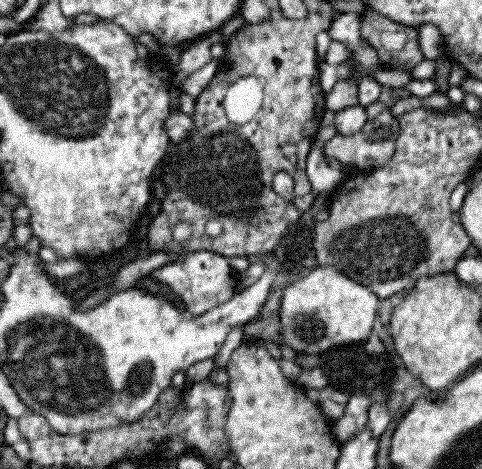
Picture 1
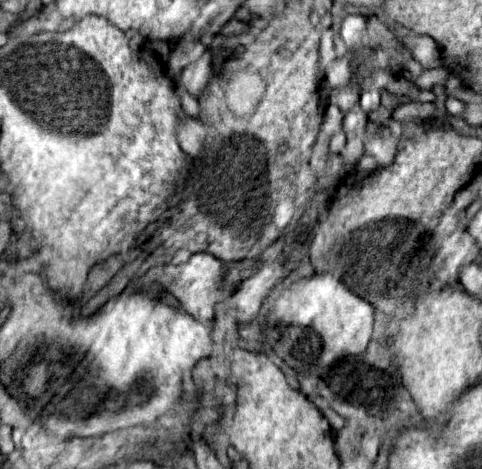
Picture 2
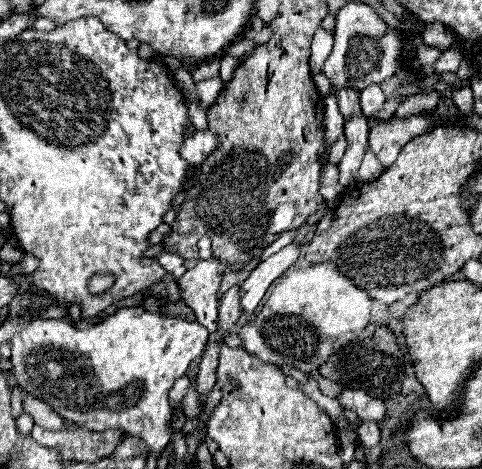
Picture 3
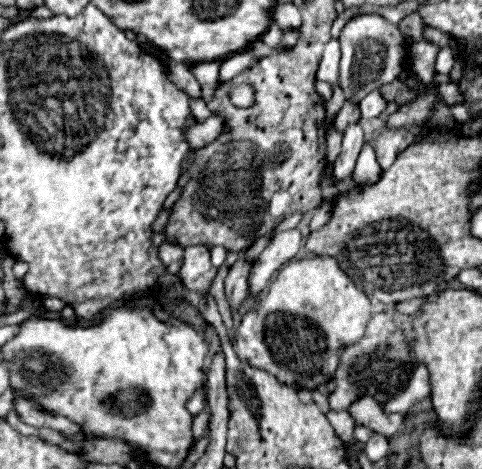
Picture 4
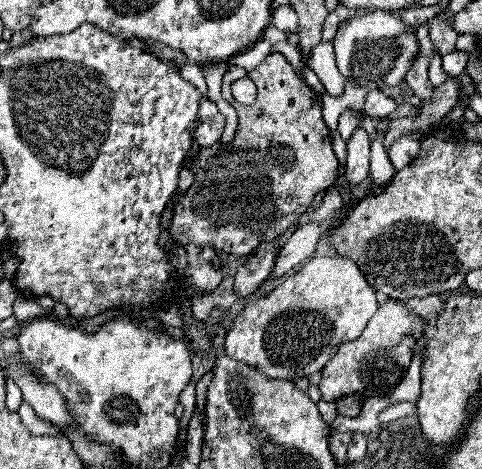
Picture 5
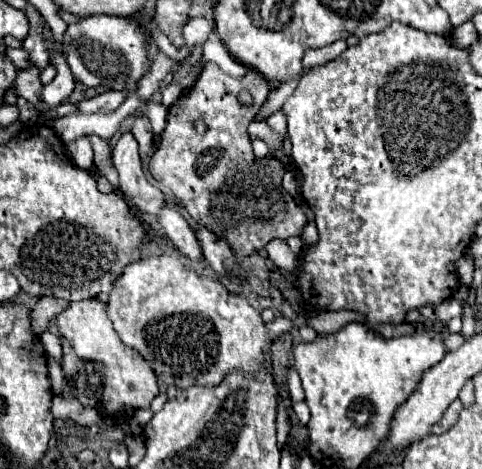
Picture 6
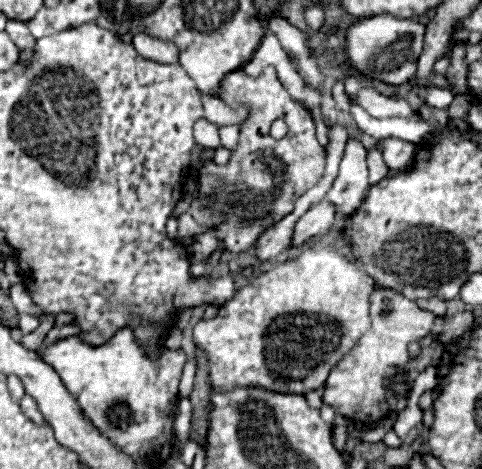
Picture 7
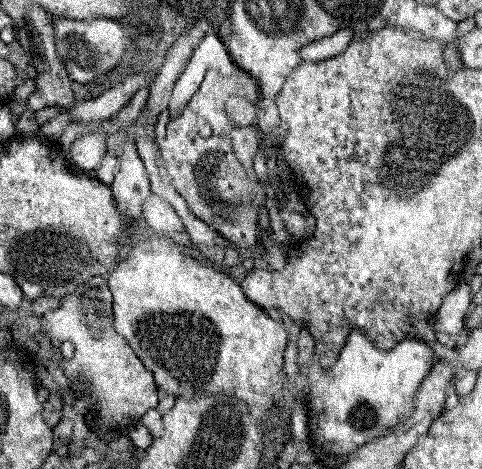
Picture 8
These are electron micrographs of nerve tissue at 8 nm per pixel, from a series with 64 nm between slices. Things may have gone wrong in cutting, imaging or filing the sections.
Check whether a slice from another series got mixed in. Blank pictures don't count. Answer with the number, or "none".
none

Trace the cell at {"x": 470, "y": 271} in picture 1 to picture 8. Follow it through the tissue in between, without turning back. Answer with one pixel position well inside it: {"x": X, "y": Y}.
{"x": 4, "y": 292}

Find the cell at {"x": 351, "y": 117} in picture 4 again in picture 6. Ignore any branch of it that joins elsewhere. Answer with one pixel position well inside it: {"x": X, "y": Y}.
{"x": 141, "y": 130}

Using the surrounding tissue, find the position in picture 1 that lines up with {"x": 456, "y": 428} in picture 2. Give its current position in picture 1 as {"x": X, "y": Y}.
{"x": 463, "y": 408}

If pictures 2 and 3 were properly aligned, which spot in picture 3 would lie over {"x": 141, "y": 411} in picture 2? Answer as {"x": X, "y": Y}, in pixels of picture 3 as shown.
{"x": 134, "y": 406}

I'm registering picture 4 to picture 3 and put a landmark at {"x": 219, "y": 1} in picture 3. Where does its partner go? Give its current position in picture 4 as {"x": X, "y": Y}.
{"x": 219, "y": 0}

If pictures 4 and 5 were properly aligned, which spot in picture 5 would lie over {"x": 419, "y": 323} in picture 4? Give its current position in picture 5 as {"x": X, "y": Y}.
{"x": 418, "y": 323}

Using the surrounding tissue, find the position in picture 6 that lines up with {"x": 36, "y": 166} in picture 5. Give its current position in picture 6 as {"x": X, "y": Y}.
{"x": 451, "y": 155}

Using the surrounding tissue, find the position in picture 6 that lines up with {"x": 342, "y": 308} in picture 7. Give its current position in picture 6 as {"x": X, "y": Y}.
{"x": 139, "y": 308}

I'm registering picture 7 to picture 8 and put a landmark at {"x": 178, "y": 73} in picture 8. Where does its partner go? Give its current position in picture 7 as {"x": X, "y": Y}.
{"x": 303, "y": 73}

